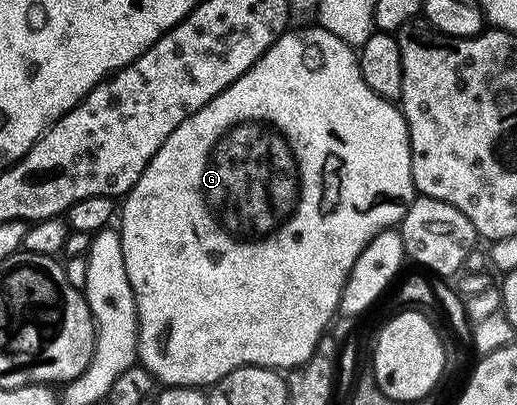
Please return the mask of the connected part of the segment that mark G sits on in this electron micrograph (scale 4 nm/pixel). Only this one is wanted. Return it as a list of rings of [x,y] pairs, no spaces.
[[[314,27],[314,29],[292,29],[290,28],[282,33],[275,44],[242,77],[235,79],[235,83],[231,83],[231,87],[227,87],[222,93],[215,95],[215,99],[211,99],[211,103],[207,103],[202,109],[195,111],[195,115],[183,119],[183,123],[179,123],[179,127],[175,127],[175,131],[171,131],[171,135],[167,135],[163,147],[159,147],[159,151],[155,151],[151,163],[147,163],[147,167],[143,171],[141,178],[135,183],[135,187],[124,194],[123,202],[125,201],[125,206],[122,209],[120,206],[119,209],[119,221],[121,217],[119,232],[121,234],[121,246],[123,247],[123,263],[127,267],[127,279],[131,283],[131,291],[137,304],[137,340],[135,348],[141,352],[141,357],[139,357],[140,364],[144,365],[146,371],[160,382],[162,386],[192,385],[194,387],[212,387],[217,382],[223,380],[231,371],[242,369],[245,365],[264,365],[266,369],[289,371],[303,364],[315,351],[317,342],[326,336],[328,329],[325,328],[328,327],[329,320],[333,317],[333,312],[335,314],[338,312],[341,304],[341,292],[347,283],[351,267],[355,267],[355,259],[359,259],[363,247],[367,247],[369,240],[375,235],[379,235],[379,231],[400,226],[401,219],[407,215],[407,211],[413,202],[413,197],[411,196],[411,174],[409,171],[409,166],[411,165],[409,124],[405,122],[405,114],[401,112],[394,102],[375,95],[375,91],[371,91],[371,87],[367,87],[367,83],[363,83],[363,75],[359,71],[359,63],[357,62],[354,46],[343,43],[343,39],[331,35],[331,31],[320,27]]]

